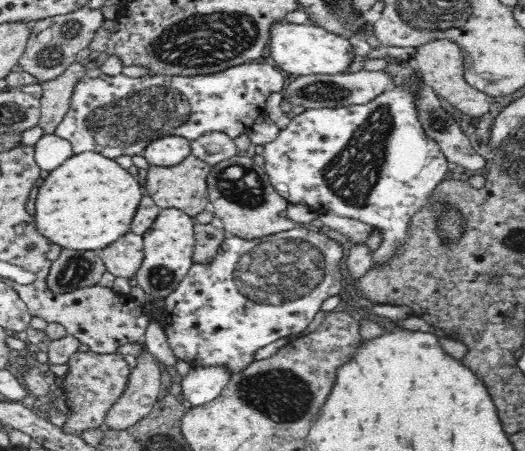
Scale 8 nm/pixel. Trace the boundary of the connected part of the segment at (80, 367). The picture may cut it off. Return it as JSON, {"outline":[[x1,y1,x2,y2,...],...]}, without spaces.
{"outline":[[77,350,69,356,62,389,71,406,75,408,75,413,67,418,68,422,63,425,63,430,80,435,83,429,97,428,103,423,107,410,127,387,131,368,125,357,125,354,119,352,100,354,91,350,85,352]]}

